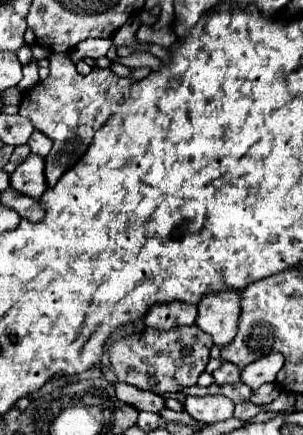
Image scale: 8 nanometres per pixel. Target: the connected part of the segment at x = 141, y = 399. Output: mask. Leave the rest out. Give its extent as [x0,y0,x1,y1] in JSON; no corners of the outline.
[112,382,164,412]

